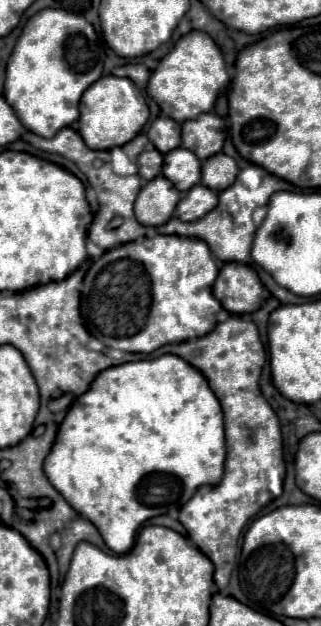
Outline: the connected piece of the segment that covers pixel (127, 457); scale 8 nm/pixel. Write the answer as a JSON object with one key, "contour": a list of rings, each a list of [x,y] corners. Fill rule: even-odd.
{"contour":[[[161,355],[109,367],[93,379],[59,425],[45,473],[63,499],[99,529],[105,545],[121,555],[133,547],[133,535],[147,519],[175,515],[199,487],[217,485],[223,479],[225,457],[223,411],[207,377],[177,355]]]}

